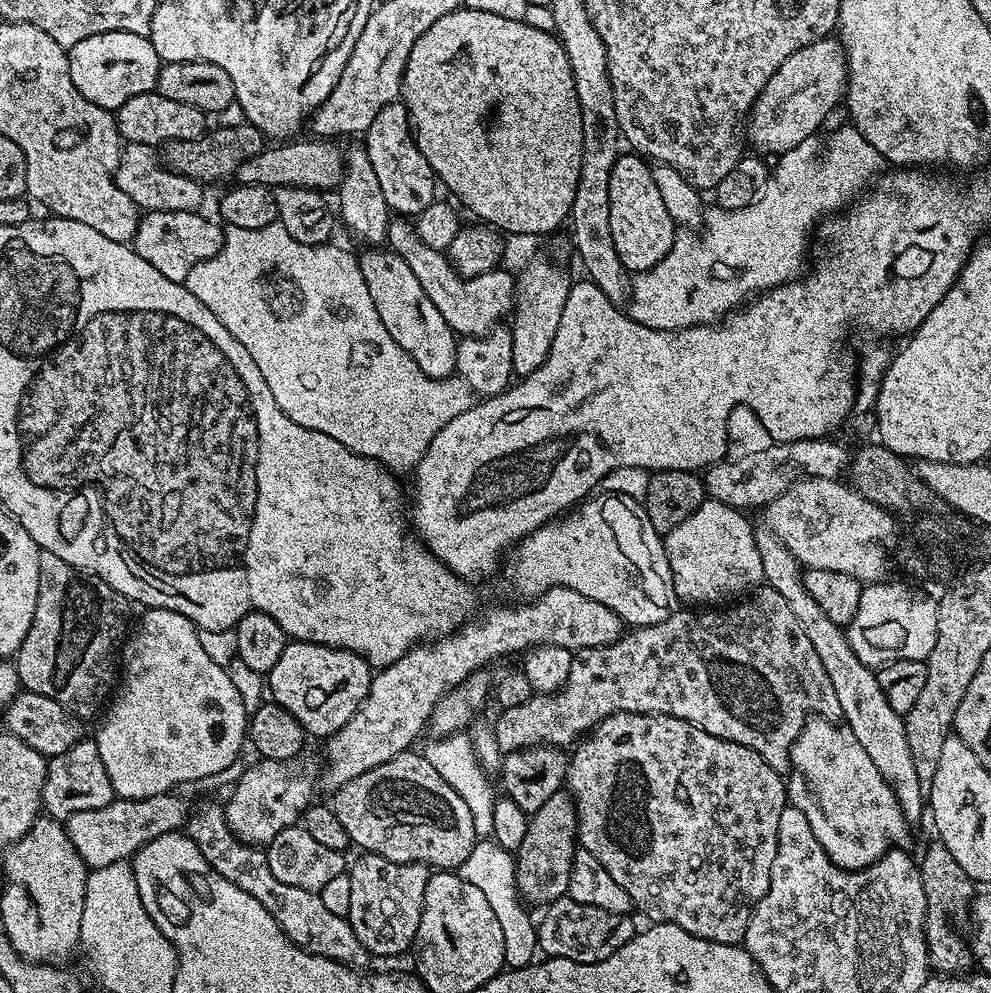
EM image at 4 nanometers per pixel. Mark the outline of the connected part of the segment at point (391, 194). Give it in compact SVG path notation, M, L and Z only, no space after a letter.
M404 103L382 106L367 132L363 133L362 143L374 166L378 183L382 185L382 194L389 209L404 218L416 218L421 212L426 212L437 199L438 181L432 173L430 162L426 162L426 158L422 158L422 150L418 150Z

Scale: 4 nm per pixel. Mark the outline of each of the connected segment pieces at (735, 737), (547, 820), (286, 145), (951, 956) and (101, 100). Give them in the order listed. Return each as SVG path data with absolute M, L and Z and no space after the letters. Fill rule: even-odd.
M764 586L755 594L741 599L723 610L677 610L670 618L666 618L662 622L636 626L625 631L620 639L615 640L613 644L579 649L578 658L572 661L570 678L559 692L533 694L529 700L522 702L522 706L510 706L503 709L499 713L501 716L497 718L496 724L494 723L494 731L501 753L504 754L520 752L523 748L539 748L541 746L555 746L564 750L567 749L567 744L569 746L575 745L581 738L587 737L593 728L599 726L603 720L610 718L615 712L645 712L646 714L682 718L686 722L706 730L706 734L714 734L723 740L738 742L742 746L750 746L750 750L757 752L775 772L784 774L789 771L789 752L802 731L805 720L813 714L827 718L839 717L840 707L838 706L838 694L834 694L834 682L830 682L830 674L826 674L826 666L822 666L822 658L818 658L818 650L814 650L810 638L806 638L806 630L802 630L802 622L798 622L798 618L794 618L794 610L790 610L790 602L786 602L786 598L782 598L782 594L778 594L773 588Z
M561 790L543 804L542 810L528 816L526 834L518 853L518 868L528 872L532 880L521 879L518 892L525 901L539 906L547 906L559 896L565 895L570 882L572 860L578 849L576 830L576 802L567 791Z
M316 138L313 144L308 140L297 139L295 142L280 142L275 146L265 146L258 155L250 158L250 162L242 162L234 177L237 184L265 184L270 189L282 186L298 186L299 188L339 189L340 180L344 176L343 147L339 148L332 138ZM296 143L297 144L292 144Z
M939 838L933 839L933 844L924 852L924 857L919 857L918 867L922 886L926 894L928 903L928 917L924 919L924 937L928 943L928 967L936 974L964 974L969 971L968 967L973 967L974 957L967 939L964 940L952 929L952 924L948 921L948 912L955 908L967 909L974 899L974 882L954 862L954 854L946 850L946 846Z
M103 32L82 38L73 48L67 49L70 82L94 106L109 110L121 108L130 98L153 91L160 73L161 58L148 36L129 32Z

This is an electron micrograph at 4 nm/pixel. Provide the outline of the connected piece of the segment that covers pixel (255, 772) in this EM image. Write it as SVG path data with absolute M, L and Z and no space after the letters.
M282 760L255 761L236 780L236 789L228 796L228 804L223 805L228 829L243 844L266 846L282 830L293 827L308 808L312 796L314 776L300 768L292 769L291 763Z

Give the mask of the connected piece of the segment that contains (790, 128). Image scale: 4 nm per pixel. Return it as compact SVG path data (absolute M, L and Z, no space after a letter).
M825 38L790 54L782 66L766 82L762 94L752 104L752 110L746 117L746 128L748 124L748 140L756 148L761 148L764 152L779 154L798 146L806 138L817 135L821 131L820 127L824 124L824 119L836 108L836 103L843 101L846 96L848 86L848 63L844 57L844 47L841 46L839 39Z

